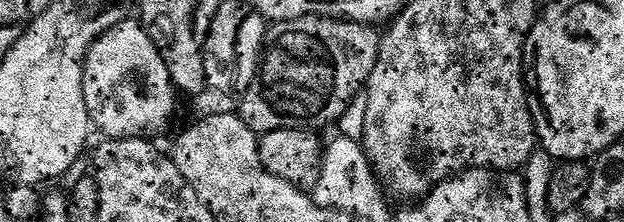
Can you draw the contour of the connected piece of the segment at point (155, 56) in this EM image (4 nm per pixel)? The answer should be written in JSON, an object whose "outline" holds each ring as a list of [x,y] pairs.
{"outline":[[[134,18],[102,31],[89,45],[83,58],[83,96],[88,120],[112,139],[152,137],[167,127],[175,111],[176,88],[161,61],[161,53]]]}

